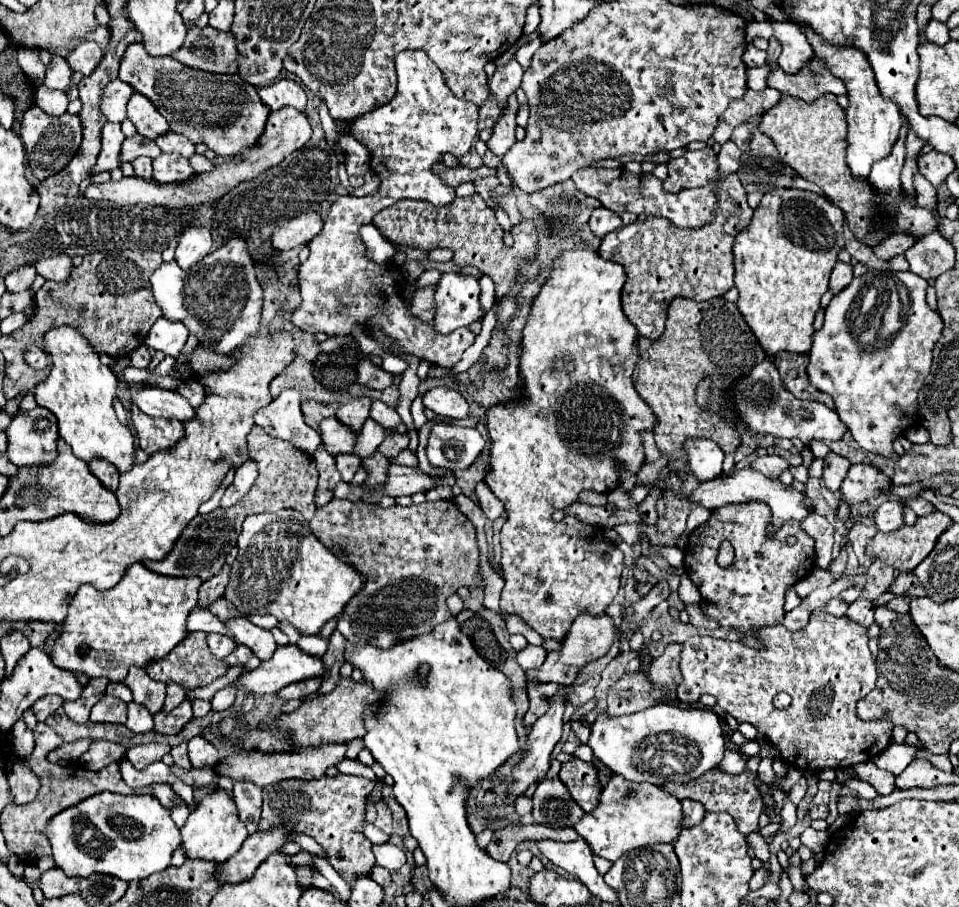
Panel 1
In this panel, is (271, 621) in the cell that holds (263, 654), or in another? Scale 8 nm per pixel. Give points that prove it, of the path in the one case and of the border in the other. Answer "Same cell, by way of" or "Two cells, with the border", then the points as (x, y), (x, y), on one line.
Two cells, with the border (246, 617), (253, 624), (256, 624), (261, 628), (271, 630)

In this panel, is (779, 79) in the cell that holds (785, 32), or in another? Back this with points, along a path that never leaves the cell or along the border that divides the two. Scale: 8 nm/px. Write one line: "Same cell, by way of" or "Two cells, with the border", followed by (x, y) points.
Two cells, with the border (774, 35), (781, 46), (778, 64), (782, 70), (790, 74), (799, 72), (799, 69), (815, 55)

